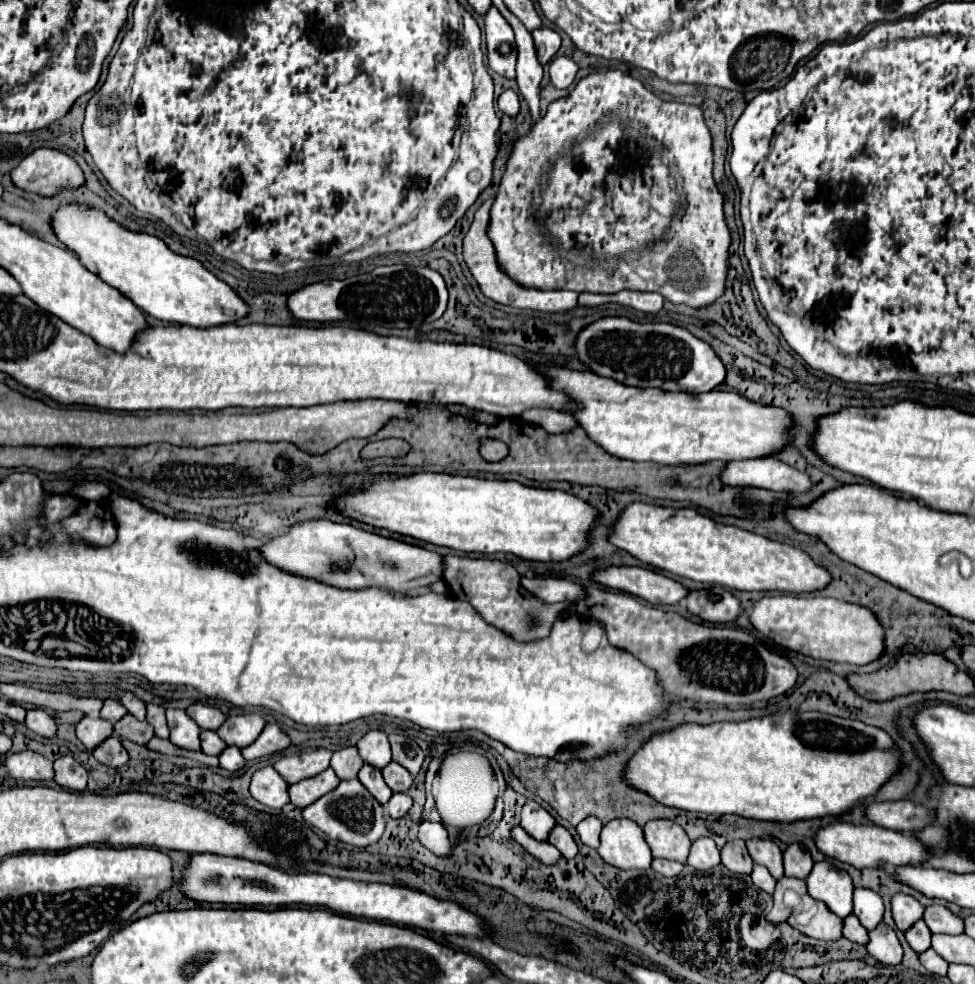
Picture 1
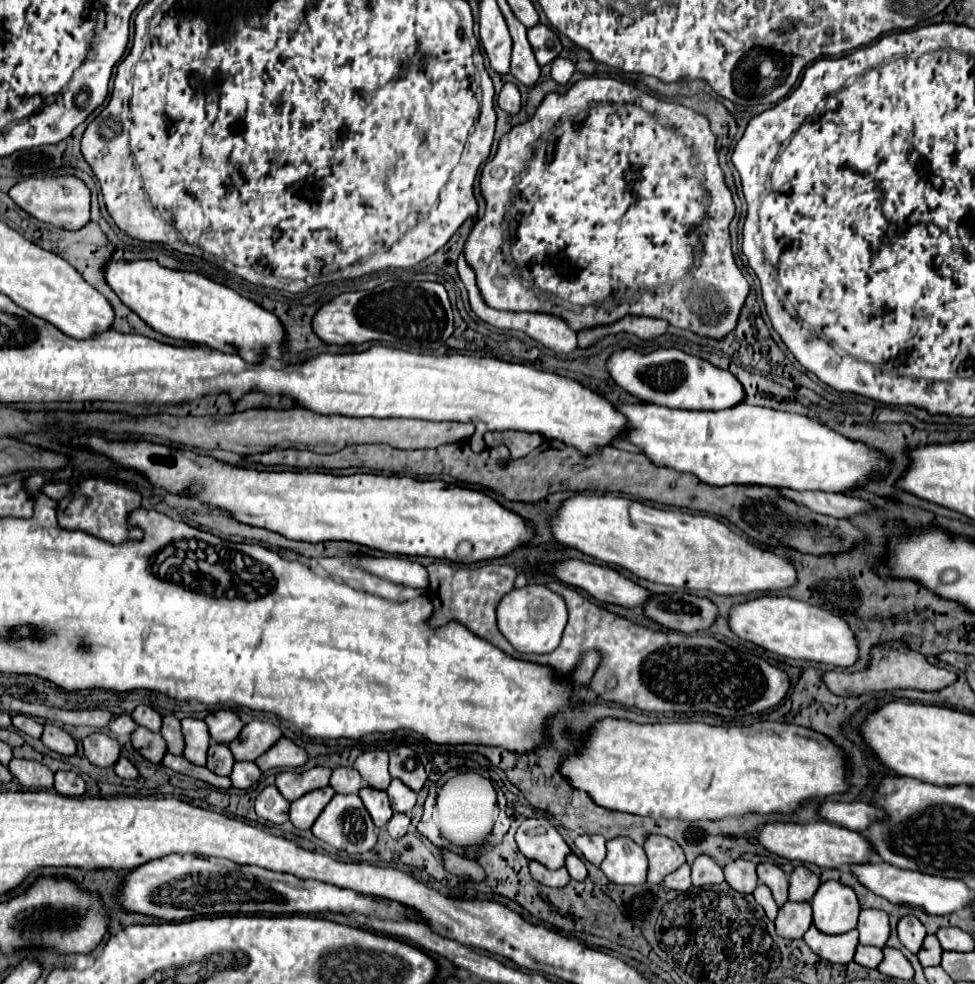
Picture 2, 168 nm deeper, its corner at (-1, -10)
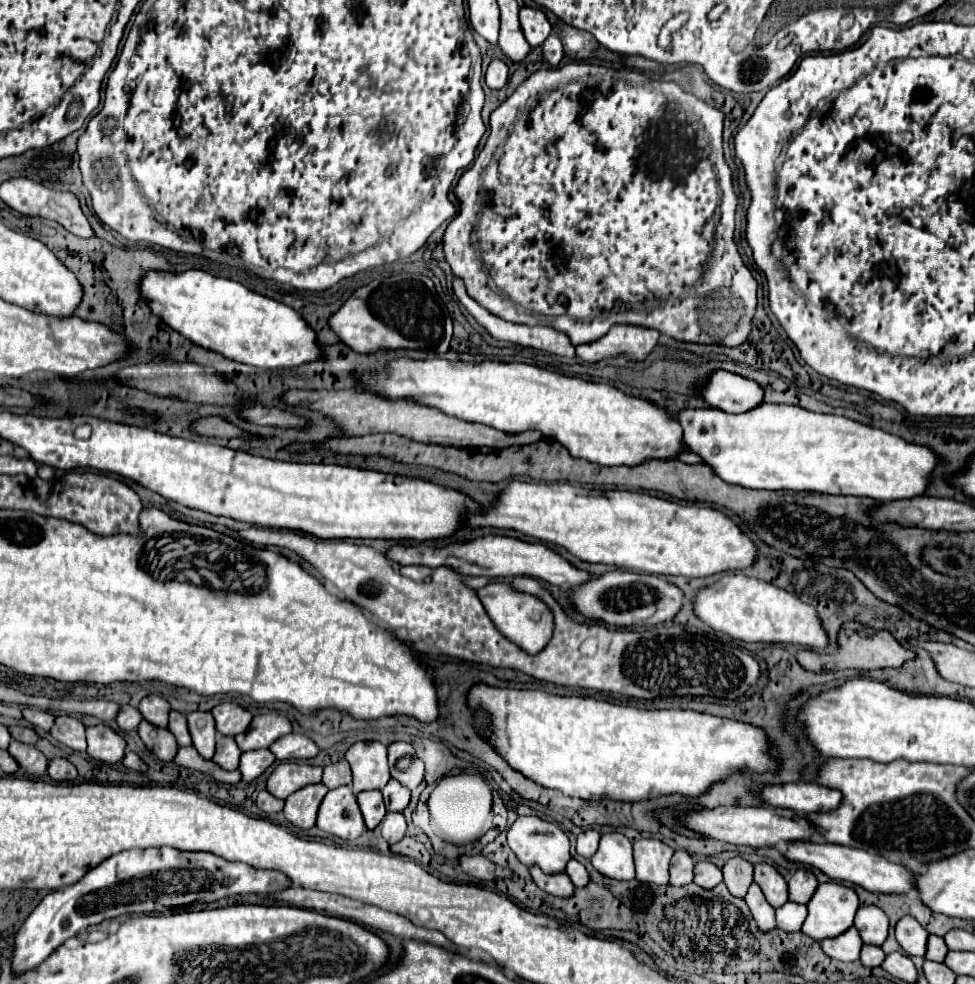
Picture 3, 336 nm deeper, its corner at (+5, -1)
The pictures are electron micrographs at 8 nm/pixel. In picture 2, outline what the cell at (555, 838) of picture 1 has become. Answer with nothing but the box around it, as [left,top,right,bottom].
[565,854,587,880]

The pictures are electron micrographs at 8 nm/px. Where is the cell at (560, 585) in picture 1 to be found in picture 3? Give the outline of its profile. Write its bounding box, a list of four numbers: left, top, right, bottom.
[477,583,555,653]

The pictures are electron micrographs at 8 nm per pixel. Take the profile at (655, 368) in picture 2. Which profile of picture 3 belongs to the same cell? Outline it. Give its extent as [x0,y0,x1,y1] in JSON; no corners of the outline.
[699,369,763,413]

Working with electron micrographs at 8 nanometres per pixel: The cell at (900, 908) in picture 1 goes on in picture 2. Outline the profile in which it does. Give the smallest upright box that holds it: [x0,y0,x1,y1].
[897,916,927,954]

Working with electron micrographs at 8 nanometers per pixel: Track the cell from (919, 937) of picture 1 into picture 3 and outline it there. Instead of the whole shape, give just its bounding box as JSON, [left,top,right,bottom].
[925,935,947,961]

